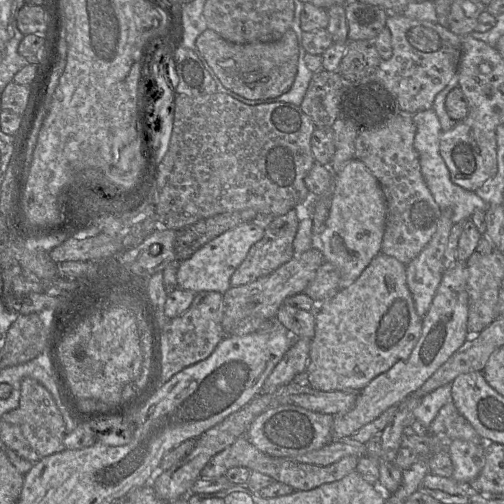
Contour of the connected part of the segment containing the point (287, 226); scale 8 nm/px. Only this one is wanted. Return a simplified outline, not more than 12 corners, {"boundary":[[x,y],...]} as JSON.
{"boundary":[[295,208],[271,219],[230,278],[266,276],[295,255]]}

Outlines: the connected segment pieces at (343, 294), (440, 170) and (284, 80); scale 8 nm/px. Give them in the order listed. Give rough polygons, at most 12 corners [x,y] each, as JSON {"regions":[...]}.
{"regions":[[[377,254],[315,308],[305,381],[359,392],[409,358],[423,318]],[[432,108],[412,115],[421,173],[456,224],[490,205],[452,182]],[[207,28],[196,45],[223,86],[246,99],[291,88],[299,47],[229,42]]]}

